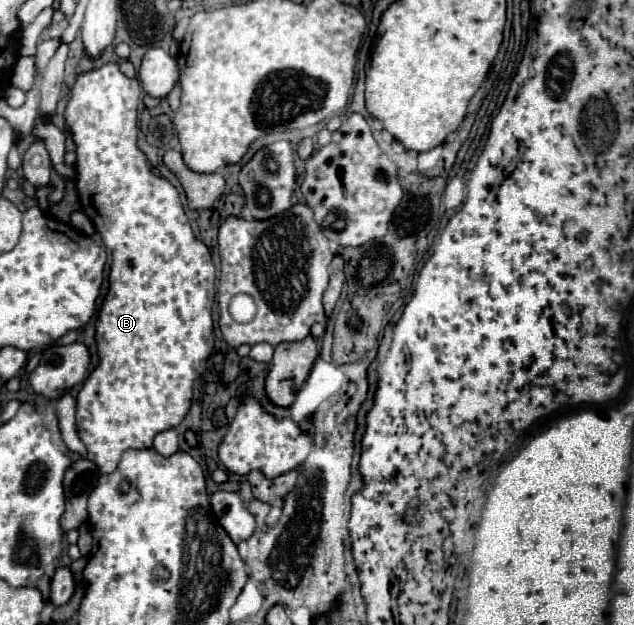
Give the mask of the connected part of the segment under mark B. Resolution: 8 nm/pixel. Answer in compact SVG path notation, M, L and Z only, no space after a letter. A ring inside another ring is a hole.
M105 64L103 68L95 70L95 72L87 72L77 76L77 82L71 90L71 98L67 102L67 110L65 110L65 122L67 128L71 128L73 132L73 140L77 144L77 162L75 162L75 170L77 170L77 190L79 190L79 200L81 200L81 208L83 212L93 220L97 232L103 238L103 244L111 250L111 270L109 270L109 294L105 298L105 306L101 306L99 312L99 320L97 320L97 350L101 356L99 366L89 374L89 378L85 380L79 396L77 396L77 432L81 442L87 446L87 458L91 458L101 472L109 474L117 468L119 458L125 450L129 448L151 448L153 438L157 432L175 428L185 414L189 412L191 406L191 390L195 380L202 376L207 366L207 358L214 350L214 331L213 318L211 318L211 310L215 303L215 268L213 268L212 257L207 246L203 242L199 242L193 236L193 230L187 222L187 216L183 212L181 206L181 198L179 192L163 178L155 176L149 166L147 166L147 158L145 154L137 148L137 108L139 102L143 98L143 88L139 84L139 80L135 78L127 78L119 72L117 64Z

